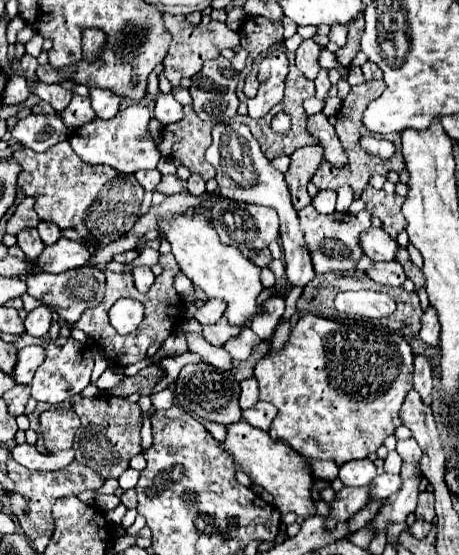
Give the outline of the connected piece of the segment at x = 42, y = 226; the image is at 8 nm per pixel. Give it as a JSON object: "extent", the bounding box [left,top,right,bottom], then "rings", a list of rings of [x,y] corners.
{"extent":[38,222,62,244],"rings":[[[40,222],[38,232],[40,232],[40,238],[44,240],[44,244],[52,244],[62,236],[60,228],[54,222]]]}

